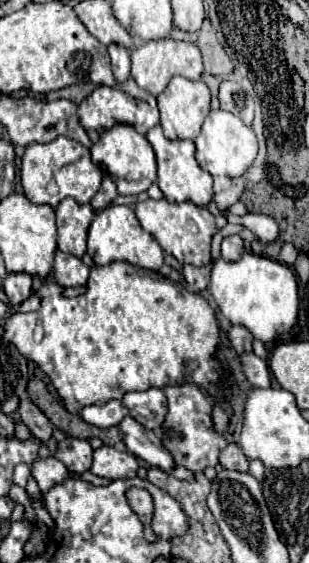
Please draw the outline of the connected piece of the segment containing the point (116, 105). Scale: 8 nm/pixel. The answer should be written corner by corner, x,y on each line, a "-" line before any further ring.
99,86
95,88
81,104
79,104
79,120
83,124
83,128
87,130
91,142
99,142
99,138
103,136
103,132
107,132
111,126
115,124
129,124
135,130
139,130
139,134
147,134
149,128
153,128
155,124
159,124
159,118
155,114
151,114
151,108
145,100
137,100
121,90
109,88
109,86

